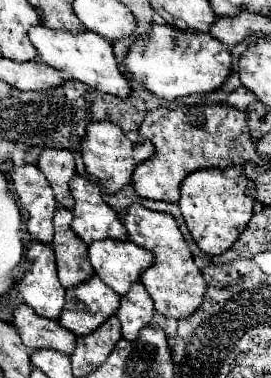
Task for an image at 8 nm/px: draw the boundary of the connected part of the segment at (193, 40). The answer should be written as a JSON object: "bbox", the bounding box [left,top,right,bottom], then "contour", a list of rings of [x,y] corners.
{"bbox":[123,23,231,99],"contour":[[[153,23],[147,33],[139,35],[123,61],[129,77],[161,99],[177,99],[183,95],[215,91],[223,85],[231,71],[231,49],[221,45],[209,33],[175,29],[167,23]]]}

